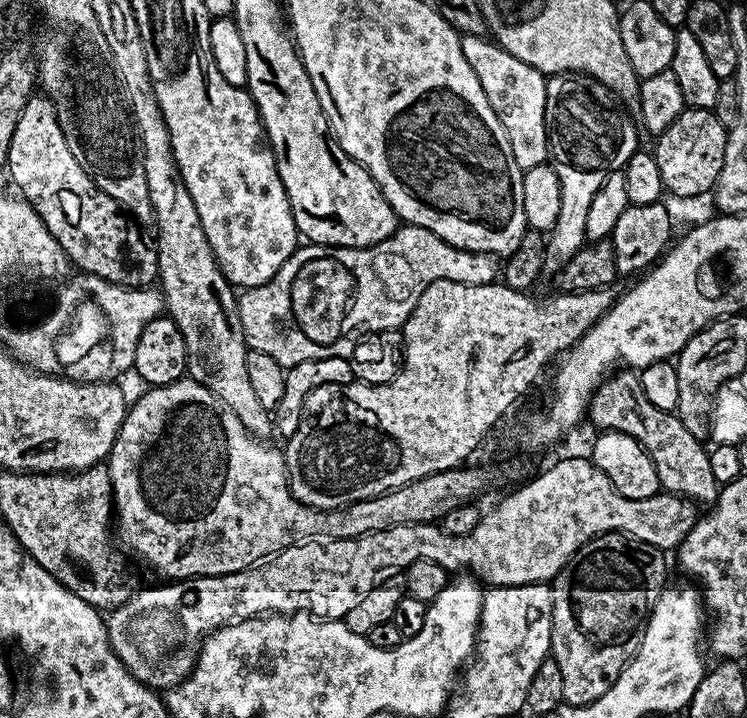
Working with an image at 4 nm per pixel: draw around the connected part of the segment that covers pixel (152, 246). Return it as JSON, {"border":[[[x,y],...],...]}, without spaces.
{"border":[[[36,94],[26,101],[10,142],[6,172],[12,175],[16,183],[15,191],[27,200],[38,218],[42,218],[46,230],[50,230],[56,240],[59,251],[65,252],[80,267],[77,269],[81,273],[97,276],[123,288],[147,288],[157,283],[160,272],[156,244],[151,239],[144,240],[140,233],[141,225],[129,219],[114,198],[97,186],[95,179],[80,165],[80,160],[70,154],[70,146],[66,146],[56,109],[47,95]]]}

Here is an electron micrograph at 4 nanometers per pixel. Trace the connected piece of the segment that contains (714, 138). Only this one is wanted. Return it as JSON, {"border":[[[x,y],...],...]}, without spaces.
{"border":[[[685,107],[684,112],[678,114],[678,118],[674,118],[674,122],[670,122],[670,126],[666,126],[666,130],[659,133],[655,140],[654,155],[658,162],[658,170],[662,174],[665,193],[690,196],[715,189],[718,174],[722,174],[722,158],[726,158],[728,129],[722,126],[722,122],[718,122],[713,109]]]}

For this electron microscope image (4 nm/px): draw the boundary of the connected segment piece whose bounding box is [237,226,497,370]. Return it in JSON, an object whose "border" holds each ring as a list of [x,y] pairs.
{"border":[[[400,226],[394,235],[371,248],[330,248],[326,244],[305,243],[286,263],[278,274],[257,288],[241,291],[237,312],[241,318],[245,342],[251,351],[270,354],[274,362],[290,369],[298,362],[351,357],[354,346],[371,332],[394,332],[403,329],[410,318],[422,290],[435,280],[449,280],[463,284],[491,284],[497,279],[496,264],[487,252],[467,252],[455,248],[425,228]]]}

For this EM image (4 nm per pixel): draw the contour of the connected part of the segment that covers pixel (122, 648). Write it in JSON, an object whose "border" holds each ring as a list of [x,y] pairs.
{"border":[[[572,456],[569,460],[560,460],[553,468],[545,470],[541,476],[533,478],[529,484],[521,483],[513,496],[508,496],[501,502],[497,508],[492,508],[489,512],[485,511],[481,515],[478,526],[474,526],[474,530],[470,530],[470,534],[465,536],[451,536],[446,534],[443,527],[439,523],[431,524],[407,524],[406,526],[394,526],[390,530],[382,530],[374,534],[366,534],[359,536],[353,540],[306,540],[302,544],[295,544],[289,548],[285,548],[283,552],[277,552],[267,562],[261,563],[259,566],[247,568],[245,572],[235,572],[234,574],[226,574],[225,576],[193,576],[189,579],[179,582],[164,582],[161,583],[161,588],[146,588],[142,592],[136,591],[129,595],[128,601],[125,604],[115,605],[111,609],[112,617],[107,617],[108,625],[108,641],[112,644],[114,654],[126,666],[126,670],[133,678],[144,684],[147,688],[153,690],[171,690],[176,685],[181,684],[183,680],[192,673],[192,669],[196,667],[196,658],[200,654],[201,644],[204,637],[216,631],[218,628],[223,628],[225,624],[239,622],[241,620],[250,620],[259,617],[261,614],[295,614],[297,612],[306,612],[317,618],[326,620],[343,620],[346,613],[350,611],[359,602],[361,598],[366,598],[366,594],[370,594],[370,590],[379,584],[385,577],[394,576],[403,573],[416,560],[425,560],[426,562],[438,562],[438,566],[448,569],[449,573],[456,574],[463,570],[465,573],[471,574],[477,580],[488,586],[499,586],[501,588],[509,588],[510,586],[522,586],[523,584],[542,584],[551,582],[556,579],[556,575],[564,569],[568,559],[581,548],[587,540],[593,540],[596,536],[601,536],[607,532],[622,532],[626,536],[632,536],[636,540],[646,542],[650,546],[661,550],[668,550],[672,544],[672,532],[683,534],[691,530],[693,524],[698,519],[698,512],[689,501],[683,496],[673,496],[671,492],[661,491],[650,498],[626,498],[619,490],[612,485],[610,478],[606,478],[606,474],[602,474],[602,470],[598,470],[591,459],[580,456]]]}

